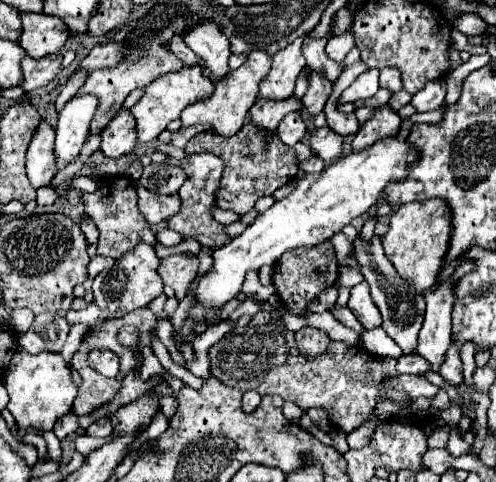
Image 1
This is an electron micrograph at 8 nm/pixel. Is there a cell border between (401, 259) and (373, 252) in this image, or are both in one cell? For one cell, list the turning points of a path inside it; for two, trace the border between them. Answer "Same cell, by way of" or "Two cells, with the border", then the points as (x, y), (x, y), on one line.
Two cells, with the border (380, 237), (385, 254), (399, 273), (399, 276), (402, 276), (403, 280), (408, 281), (417, 294), (424, 294)

